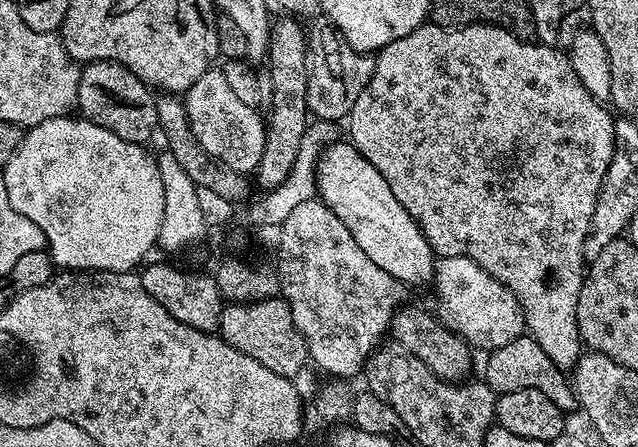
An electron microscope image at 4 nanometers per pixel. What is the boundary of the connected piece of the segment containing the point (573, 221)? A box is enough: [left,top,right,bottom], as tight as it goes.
[349,23,616,371]

